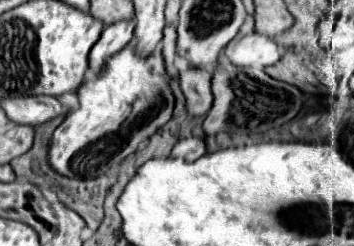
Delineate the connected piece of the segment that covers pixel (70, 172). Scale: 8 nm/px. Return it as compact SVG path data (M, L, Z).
M132 44L114 54L102 74L84 82L78 98L80 108L68 114L54 130L48 154L50 166L68 178L96 178L118 166L126 156L136 152L140 142L164 126L174 110L170 78L164 70L160 50L154 50L148 58L140 58Z

